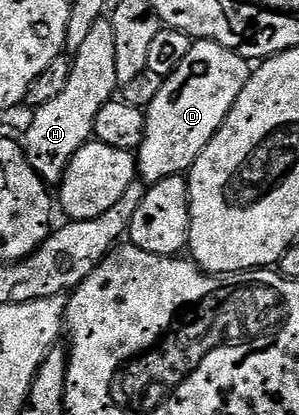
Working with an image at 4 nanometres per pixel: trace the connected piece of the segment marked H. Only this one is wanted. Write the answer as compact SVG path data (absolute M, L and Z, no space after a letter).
M103 16L92 24L84 44L73 55L68 76L68 88L56 96L56 100L48 100L48 104L37 107L33 111L34 119L26 130L24 149L30 167L42 177L47 184L61 183L64 172L85 142L91 141L96 112L104 108L115 97L119 89L116 80L116 35L112 32L109 17Z

